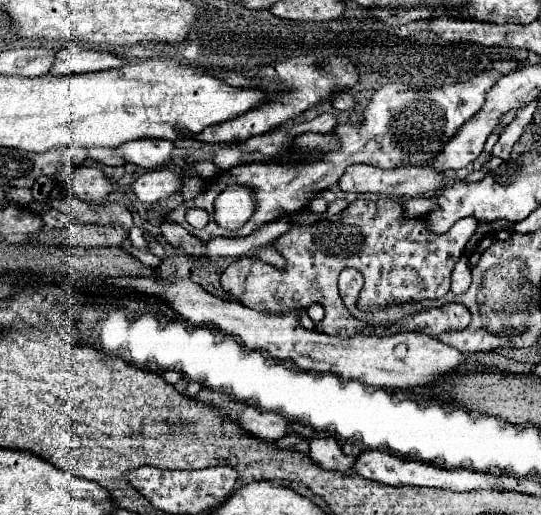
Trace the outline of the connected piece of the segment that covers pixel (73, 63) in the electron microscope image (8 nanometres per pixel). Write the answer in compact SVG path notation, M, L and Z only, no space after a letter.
M70 45L62 49L56 57L56 63L50 73L70 75L70 73L90 73L90 71L106 71L124 67L128 59L122 59L108 51L92 51L78 45Z

